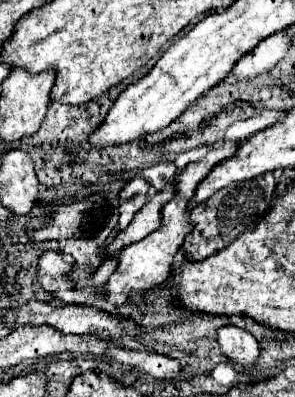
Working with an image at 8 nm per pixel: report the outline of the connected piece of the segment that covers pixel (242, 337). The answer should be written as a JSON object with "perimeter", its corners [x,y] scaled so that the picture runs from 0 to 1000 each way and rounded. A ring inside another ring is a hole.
{"perimeter":[[[766,816],[739,826],[739,866],[786,912],[834,922],[861,922],[881,892],[868,851],[841,831],[807,826],[793,816]]]}

